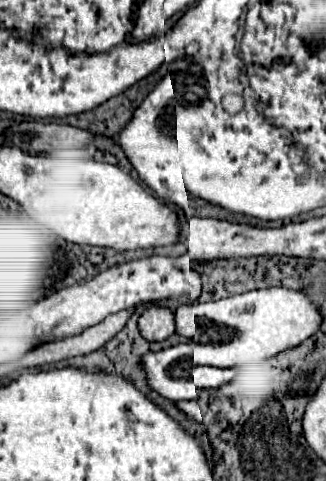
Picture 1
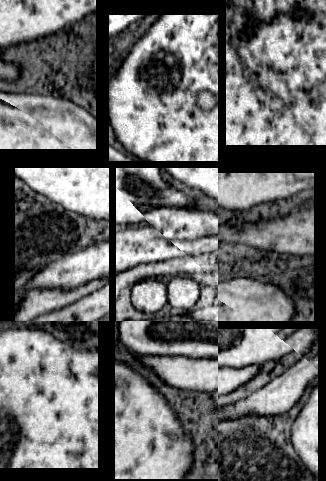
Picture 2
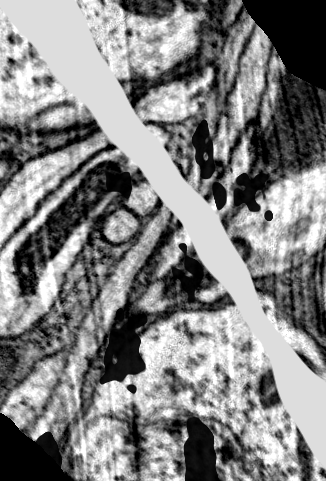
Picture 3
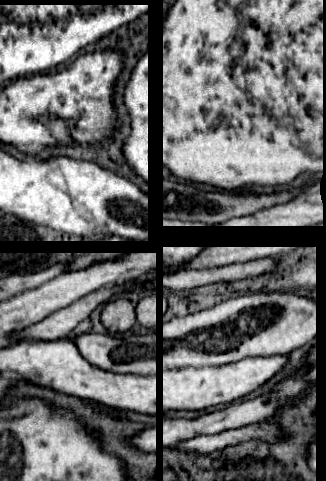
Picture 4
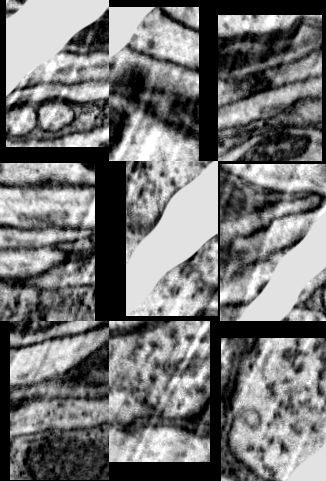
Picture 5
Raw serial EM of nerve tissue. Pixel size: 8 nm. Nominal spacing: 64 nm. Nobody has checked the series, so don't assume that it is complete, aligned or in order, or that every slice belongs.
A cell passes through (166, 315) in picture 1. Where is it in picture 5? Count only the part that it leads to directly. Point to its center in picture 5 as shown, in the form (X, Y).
(20, 121)

